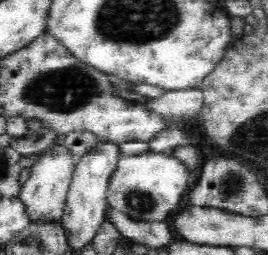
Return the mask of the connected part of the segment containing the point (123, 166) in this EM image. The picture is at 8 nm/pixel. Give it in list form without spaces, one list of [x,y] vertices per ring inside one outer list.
[[[151,151],[138,156],[122,155],[107,193],[109,208],[137,222],[168,222],[182,206],[193,179],[184,162],[176,156]]]

